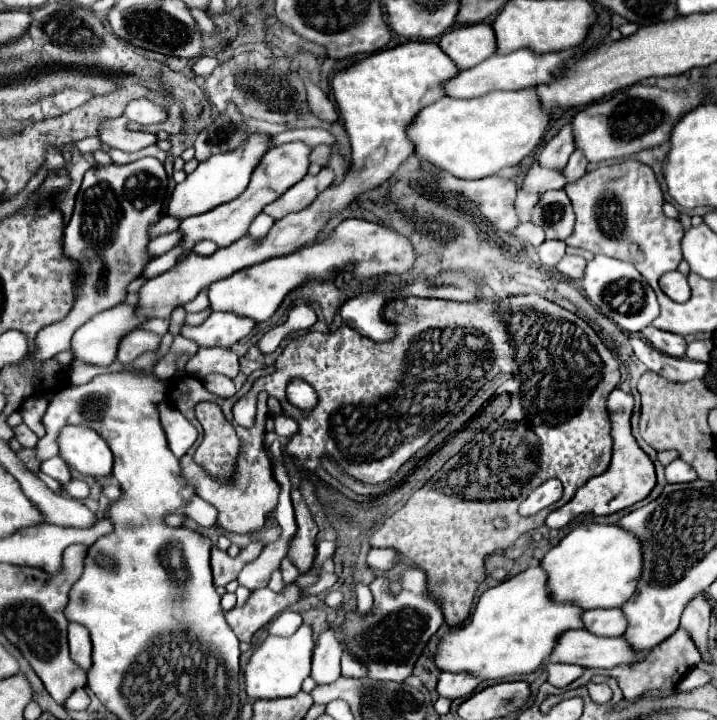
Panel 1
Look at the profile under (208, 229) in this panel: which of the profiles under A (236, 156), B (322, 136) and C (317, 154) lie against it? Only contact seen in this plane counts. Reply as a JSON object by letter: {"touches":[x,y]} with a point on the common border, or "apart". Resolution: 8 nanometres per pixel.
{"A":{"touches":[231,199]},"B":{"touches":[293,141]},"C":{"touches":[308,156]}}

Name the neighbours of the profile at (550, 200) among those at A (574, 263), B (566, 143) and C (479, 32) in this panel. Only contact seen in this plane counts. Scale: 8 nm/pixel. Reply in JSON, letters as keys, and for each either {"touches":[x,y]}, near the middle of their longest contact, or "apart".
{"A":"apart","B":"apart","C":"apart"}

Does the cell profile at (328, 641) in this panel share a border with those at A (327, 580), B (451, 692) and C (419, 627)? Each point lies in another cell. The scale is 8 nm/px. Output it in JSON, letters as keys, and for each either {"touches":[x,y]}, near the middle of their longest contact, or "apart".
{"A":"apart","B":"apart","C":{"touches":[341,642]}}

